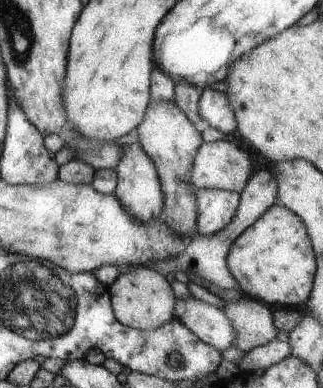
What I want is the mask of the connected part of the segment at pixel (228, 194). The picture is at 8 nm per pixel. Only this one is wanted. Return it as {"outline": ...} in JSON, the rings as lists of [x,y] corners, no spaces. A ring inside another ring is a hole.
{"outline":[[[199,188],[196,200],[196,233],[211,237],[231,223],[240,204],[240,193],[219,188]]]}

